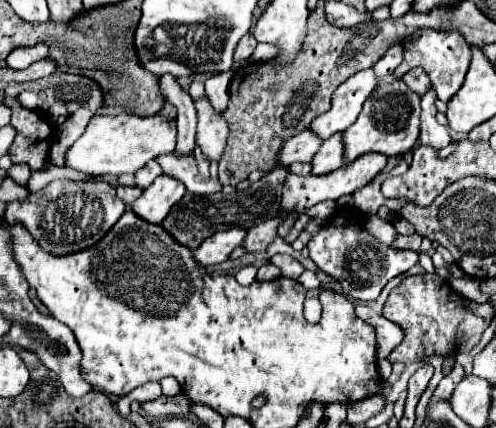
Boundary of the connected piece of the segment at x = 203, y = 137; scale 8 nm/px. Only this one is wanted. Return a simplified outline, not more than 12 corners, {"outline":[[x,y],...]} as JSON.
{"outline":[[207,99],[197,107],[197,145],[217,163],[225,153],[227,121]]}

